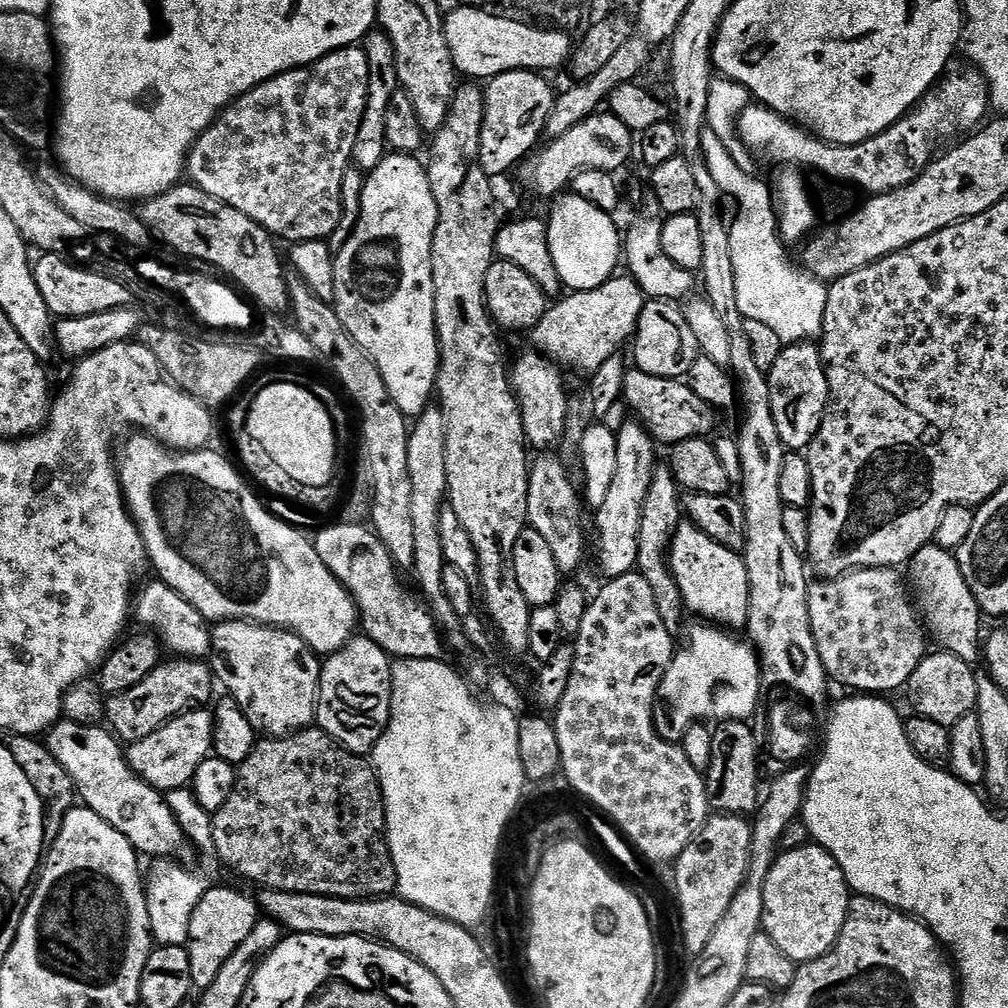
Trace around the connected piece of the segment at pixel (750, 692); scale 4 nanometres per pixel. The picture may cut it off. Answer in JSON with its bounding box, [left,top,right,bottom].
[650,622,760,744]

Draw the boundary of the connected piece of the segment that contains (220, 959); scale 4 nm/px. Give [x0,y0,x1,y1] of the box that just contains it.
[188,888,258,990]

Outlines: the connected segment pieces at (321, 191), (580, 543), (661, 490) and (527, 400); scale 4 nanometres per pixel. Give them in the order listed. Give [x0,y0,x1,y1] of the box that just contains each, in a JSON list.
[[186,47,370,242],[528,454,585,574],[637,465,686,635],[510,350,570,450]]

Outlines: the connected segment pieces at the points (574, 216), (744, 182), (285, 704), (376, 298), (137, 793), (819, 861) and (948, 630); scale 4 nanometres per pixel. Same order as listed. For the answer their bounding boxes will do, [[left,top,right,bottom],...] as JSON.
[[547,194,622,292],[701,127,828,345],[210,620,322,738],[334,151,440,418],[46,719,190,858],[762,842,850,965],[908,544,982,665]]

